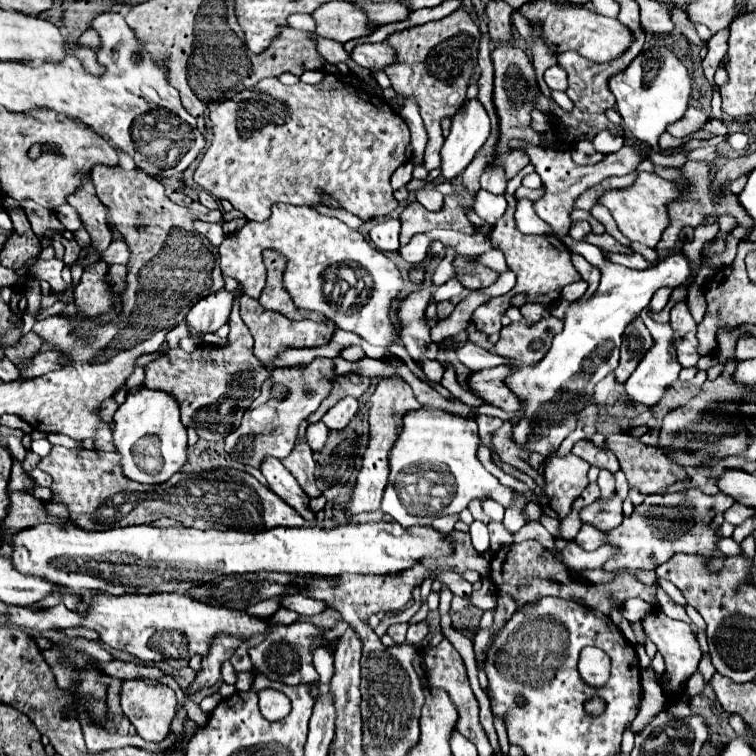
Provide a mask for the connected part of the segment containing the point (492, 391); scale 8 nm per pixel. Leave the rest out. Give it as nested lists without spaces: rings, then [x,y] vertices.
[[[511,365],[477,371],[469,379],[469,387],[479,399],[483,399],[489,405],[495,405],[506,412],[521,411],[517,395],[505,385],[505,377],[509,377],[509,373],[513,373]]]

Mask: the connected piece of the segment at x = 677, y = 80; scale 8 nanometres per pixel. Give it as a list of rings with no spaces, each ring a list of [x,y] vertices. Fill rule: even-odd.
[[[657,43],[651,49],[643,51],[623,73],[615,75],[609,81],[609,87],[617,99],[617,113],[623,119],[623,129],[629,131],[637,141],[657,145],[659,137],[665,133],[667,125],[681,119],[689,107],[691,99],[691,73],[685,63],[677,59],[667,43]]]

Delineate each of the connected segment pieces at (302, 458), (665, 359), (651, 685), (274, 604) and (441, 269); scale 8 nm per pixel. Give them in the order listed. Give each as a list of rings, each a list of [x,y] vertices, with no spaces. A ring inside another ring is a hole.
[[[305,439],[291,451],[291,455],[283,463],[287,465],[287,469],[291,471],[291,475],[297,479],[297,483],[303,487],[303,491],[307,493],[310,499],[321,495],[321,491],[315,485],[315,475],[313,475],[313,471],[315,471],[313,451],[309,449],[309,445],[307,445]]]
[[[645,317],[645,327],[655,339],[653,349],[643,357],[635,373],[625,381],[625,393],[627,393],[627,403],[631,405],[641,405],[641,407],[655,407],[663,399],[665,391],[677,381],[681,365],[675,359],[675,349],[673,349],[673,329],[671,325],[661,325]]]
[[[647,667],[643,671],[643,681],[641,681],[641,693],[643,693],[643,699],[641,699],[641,711],[639,711],[639,717],[633,721],[631,725],[631,731],[633,735],[641,733],[641,729],[645,725],[649,725],[649,721],[659,713],[659,711],[665,711],[669,707],[669,701],[665,699],[665,693],[663,689],[655,683],[655,673],[651,667]]]
[[[269,599],[261,601],[251,607],[247,607],[245,610],[250,615],[267,619],[267,617],[271,617],[279,608],[280,603],[278,599]]]
[[[449,247],[447,249],[447,255],[441,259],[441,263],[437,265],[437,269],[435,269],[435,273],[433,273],[433,285],[435,287],[439,287],[439,285],[443,285],[445,281],[449,281],[451,279],[451,275],[453,275],[453,265],[451,265],[451,261],[455,259],[455,251]]]

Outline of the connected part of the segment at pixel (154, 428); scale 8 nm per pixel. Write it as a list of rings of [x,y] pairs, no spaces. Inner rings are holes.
[[[143,387],[131,389],[127,395],[127,401],[115,411],[113,421],[115,421],[115,427],[111,429],[113,431],[113,445],[115,445],[115,451],[121,455],[123,477],[129,477],[131,481],[145,483],[145,485],[159,485],[159,483],[169,481],[171,475],[179,473],[187,465],[187,461],[189,461],[187,429],[179,421],[179,405],[171,395],[167,395],[163,391],[143,389]],[[147,435],[153,435],[159,439],[159,447],[161,447],[161,455],[163,455],[163,469],[159,475],[143,473],[133,459],[133,445],[141,437],[147,437]]]

